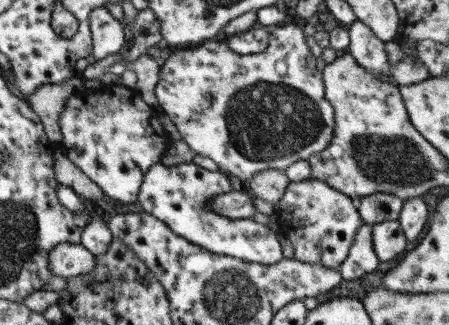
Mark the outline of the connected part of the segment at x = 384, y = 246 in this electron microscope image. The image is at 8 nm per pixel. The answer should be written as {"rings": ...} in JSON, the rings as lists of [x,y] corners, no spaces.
{"rings":[[[398,220],[373,225],[373,247],[381,262],[395,259],[407,249],[407,238]]]}

